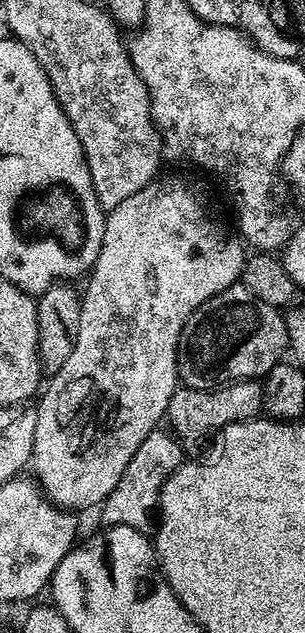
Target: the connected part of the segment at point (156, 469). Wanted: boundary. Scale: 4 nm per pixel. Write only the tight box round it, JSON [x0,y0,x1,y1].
[101,429,184,528]

